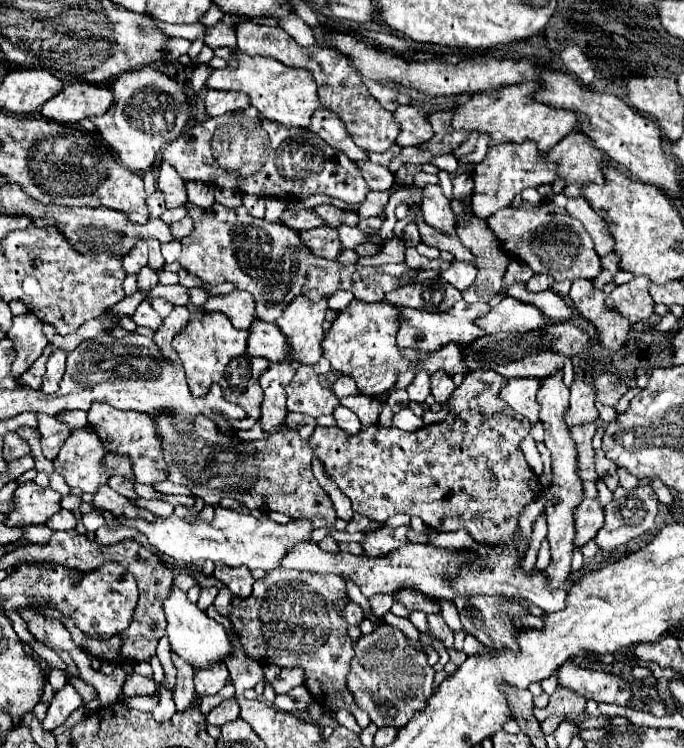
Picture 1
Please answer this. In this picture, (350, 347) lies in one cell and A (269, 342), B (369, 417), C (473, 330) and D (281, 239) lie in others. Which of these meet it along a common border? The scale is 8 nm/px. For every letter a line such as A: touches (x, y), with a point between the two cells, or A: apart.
A: apart
B: touches (364, 394)
C: touches (398, 329)
D: touches (367, 301)

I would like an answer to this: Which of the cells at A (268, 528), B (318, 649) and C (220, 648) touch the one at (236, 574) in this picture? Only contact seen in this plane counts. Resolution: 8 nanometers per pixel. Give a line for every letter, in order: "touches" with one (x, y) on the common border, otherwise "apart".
A: touches (233, 566)
B: touches (249, 595)
C: apart

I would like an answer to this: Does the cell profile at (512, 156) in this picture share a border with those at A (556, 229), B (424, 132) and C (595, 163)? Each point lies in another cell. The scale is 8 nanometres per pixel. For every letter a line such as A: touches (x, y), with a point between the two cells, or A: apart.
A: touches (497, 211)
B: apart
C: touches (552, 161)

